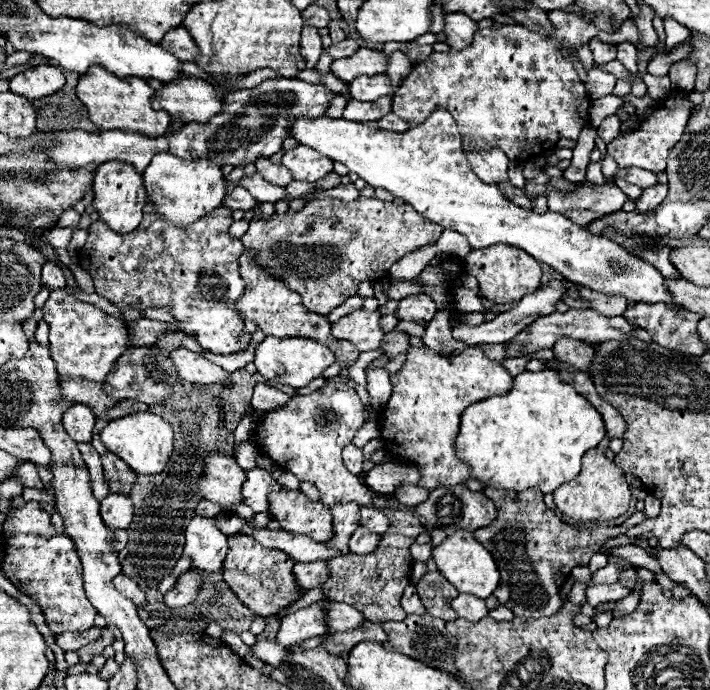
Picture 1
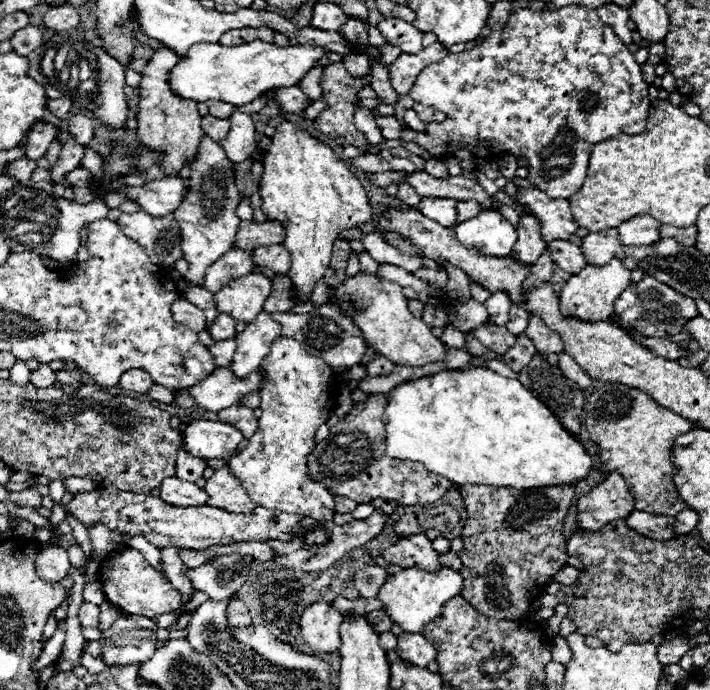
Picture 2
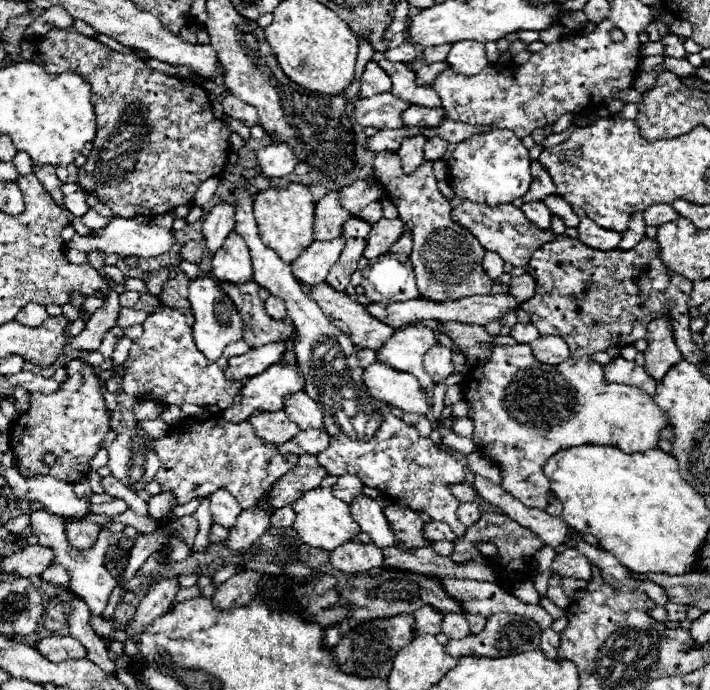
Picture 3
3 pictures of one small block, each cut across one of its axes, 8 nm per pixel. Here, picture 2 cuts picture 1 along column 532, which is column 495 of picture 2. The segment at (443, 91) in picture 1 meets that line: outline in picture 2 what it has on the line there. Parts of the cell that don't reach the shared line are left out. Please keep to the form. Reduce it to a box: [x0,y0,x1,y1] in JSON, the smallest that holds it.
[410,3,650,198]

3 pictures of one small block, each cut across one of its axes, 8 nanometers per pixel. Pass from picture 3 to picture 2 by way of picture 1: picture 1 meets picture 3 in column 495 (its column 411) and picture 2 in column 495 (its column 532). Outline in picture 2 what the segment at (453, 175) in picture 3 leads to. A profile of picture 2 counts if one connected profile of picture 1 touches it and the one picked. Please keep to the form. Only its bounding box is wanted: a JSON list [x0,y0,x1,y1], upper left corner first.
[456,210,518,256]

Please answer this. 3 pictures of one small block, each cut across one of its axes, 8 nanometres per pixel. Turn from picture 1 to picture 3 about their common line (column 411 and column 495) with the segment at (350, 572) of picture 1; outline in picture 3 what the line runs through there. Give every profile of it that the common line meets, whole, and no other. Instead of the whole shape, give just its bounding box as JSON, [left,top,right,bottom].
[450,512,544,584]

